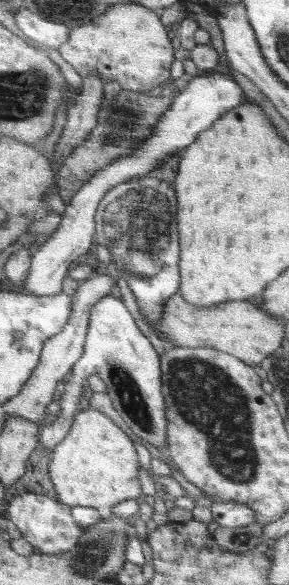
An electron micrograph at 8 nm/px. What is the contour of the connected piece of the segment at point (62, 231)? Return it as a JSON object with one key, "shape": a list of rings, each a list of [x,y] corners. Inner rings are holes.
{"shape":[[[222,69],[209,71],[193,78],[180,94],[174,97],[173,105],[157,123],[154,134],[132,155],[119,158],[109,166],[102,167],[88,183],[73,195],[73,201],[66,205],[66,213],[62,222],[52,237],[44,243],[33,257],[33,269],[24,289],[41,297],[52,297],[63,293],[64,279],[68,265],[76,261],[80,255],[88,251],[94,239],[94,211],[101,205],[101,199],[113,189],[114,186],[135,177],[147,175],[158,169],[166,158],[178,154],[197,141],[198,134],[209,129],[221,115],[228,114],[245,102],[246,91],[232,76],[224,73]]]}

